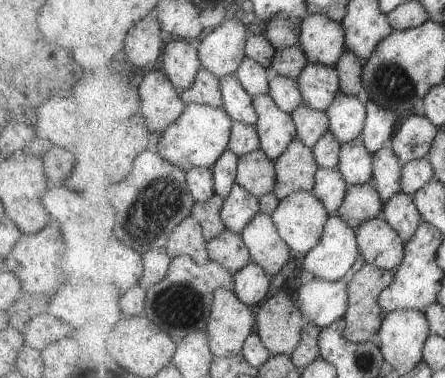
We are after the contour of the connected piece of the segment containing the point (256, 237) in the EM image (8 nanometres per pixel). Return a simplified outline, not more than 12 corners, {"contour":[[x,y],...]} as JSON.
{"contour":[[260,212],[242,233],[253,262],[271,277],[291,247],[271,215]]}

